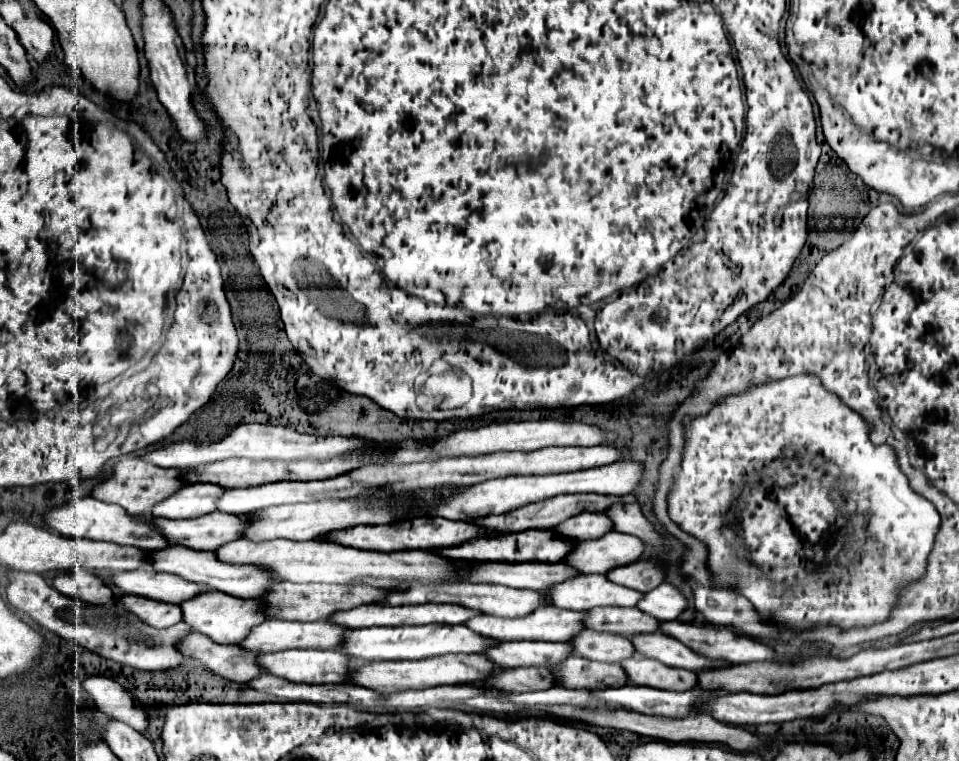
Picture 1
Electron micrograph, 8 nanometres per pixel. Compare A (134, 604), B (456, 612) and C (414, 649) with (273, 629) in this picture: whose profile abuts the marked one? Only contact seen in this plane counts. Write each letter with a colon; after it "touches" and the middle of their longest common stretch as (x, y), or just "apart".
A: apart
B: touches (338, 623)
C: touches (341, 639)

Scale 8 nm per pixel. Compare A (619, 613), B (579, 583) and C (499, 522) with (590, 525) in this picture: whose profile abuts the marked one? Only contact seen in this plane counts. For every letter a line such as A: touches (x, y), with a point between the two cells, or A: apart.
A: apart
B: apart
C: touches (577, 514)

